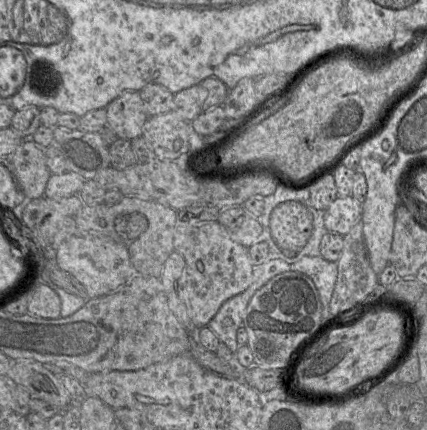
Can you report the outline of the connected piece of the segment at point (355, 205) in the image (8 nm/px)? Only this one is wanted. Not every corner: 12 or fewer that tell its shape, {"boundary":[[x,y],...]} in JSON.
{"boundary":[[337,198],[324,213],[328,232],[345,236],[361,221],[362,204]]}

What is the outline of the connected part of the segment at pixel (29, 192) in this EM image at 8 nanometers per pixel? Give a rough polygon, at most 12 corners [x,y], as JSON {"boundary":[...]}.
{"boundary":[[25,139],[11,163],[27,200],[44,197],[46,151]]}

